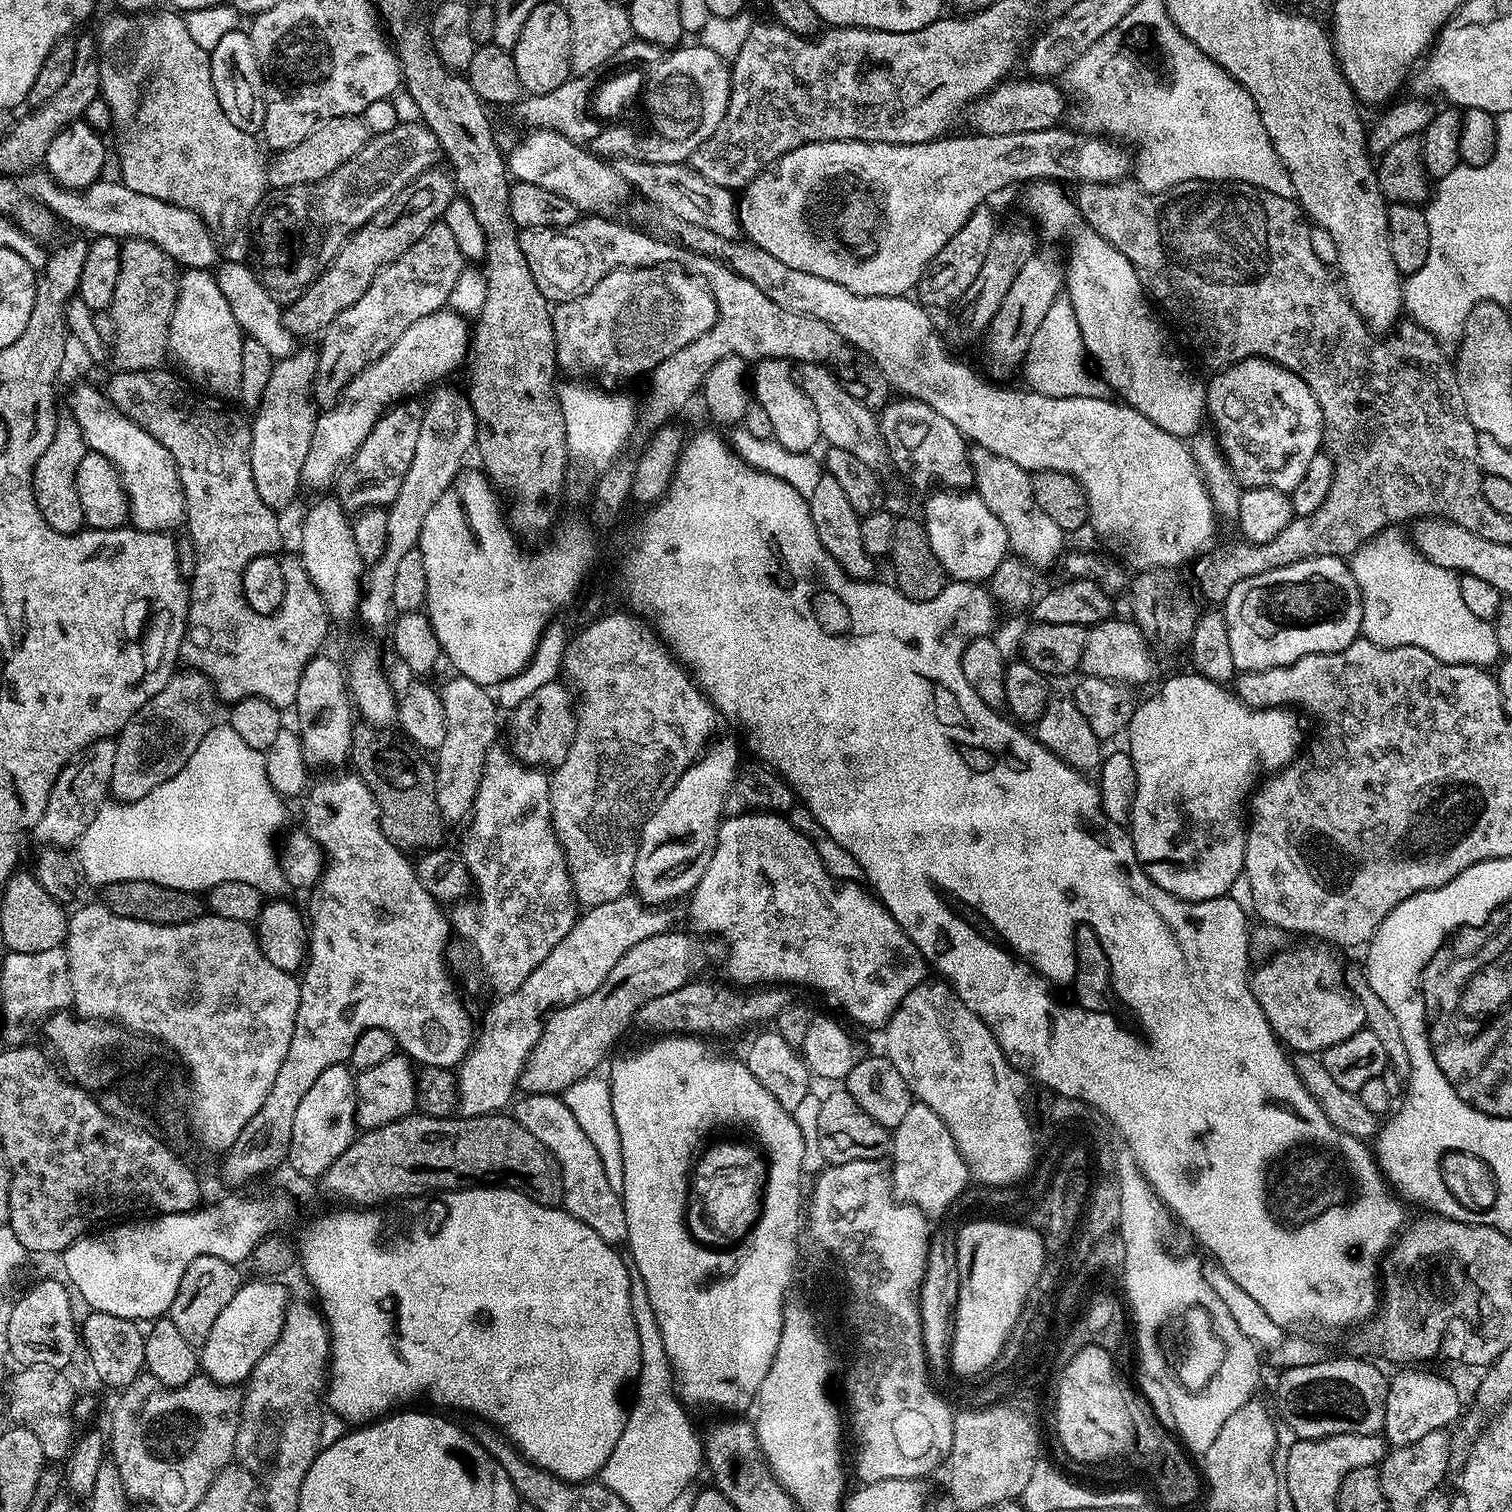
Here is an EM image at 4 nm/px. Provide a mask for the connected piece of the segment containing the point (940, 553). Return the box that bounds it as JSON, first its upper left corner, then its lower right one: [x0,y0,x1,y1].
[922,490,1010,581]

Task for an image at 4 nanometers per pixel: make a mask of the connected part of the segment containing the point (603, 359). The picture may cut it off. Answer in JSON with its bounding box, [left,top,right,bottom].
[552,266,716,380]

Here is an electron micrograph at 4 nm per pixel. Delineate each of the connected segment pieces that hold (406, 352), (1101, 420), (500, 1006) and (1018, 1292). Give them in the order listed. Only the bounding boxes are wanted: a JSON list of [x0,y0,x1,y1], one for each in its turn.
[[301,310,470,488],[675,222,1218,570],[455,894,673,1116],[950,1218,1040,1372]]

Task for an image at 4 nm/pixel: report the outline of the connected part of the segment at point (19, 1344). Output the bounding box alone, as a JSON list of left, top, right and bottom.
[8,1280,78,1370]

